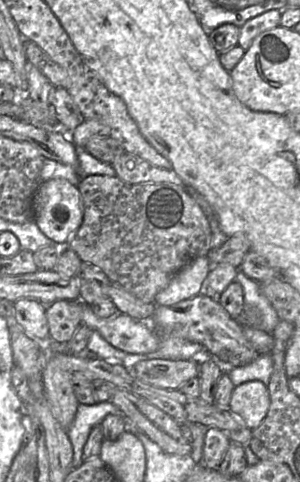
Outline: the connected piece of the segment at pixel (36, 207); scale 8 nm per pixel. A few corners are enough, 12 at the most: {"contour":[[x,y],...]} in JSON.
{"contour":[[41,182],[33,219],[64,247],[83,222],[77,186]]}

